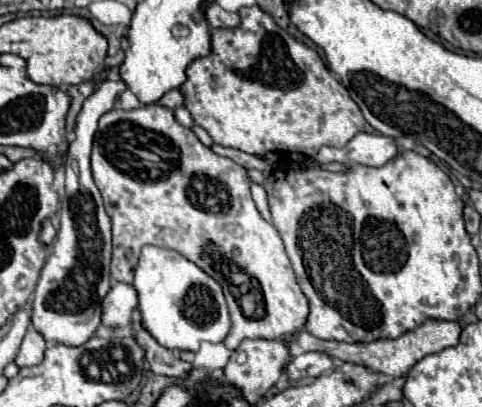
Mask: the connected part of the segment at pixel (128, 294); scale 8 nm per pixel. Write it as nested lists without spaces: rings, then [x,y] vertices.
[[[112,283],[106,299],[102,299],[102,325],[106,327],[126,327],[130,323],[130,313],[138,305],[136,289],[128,283]]]

